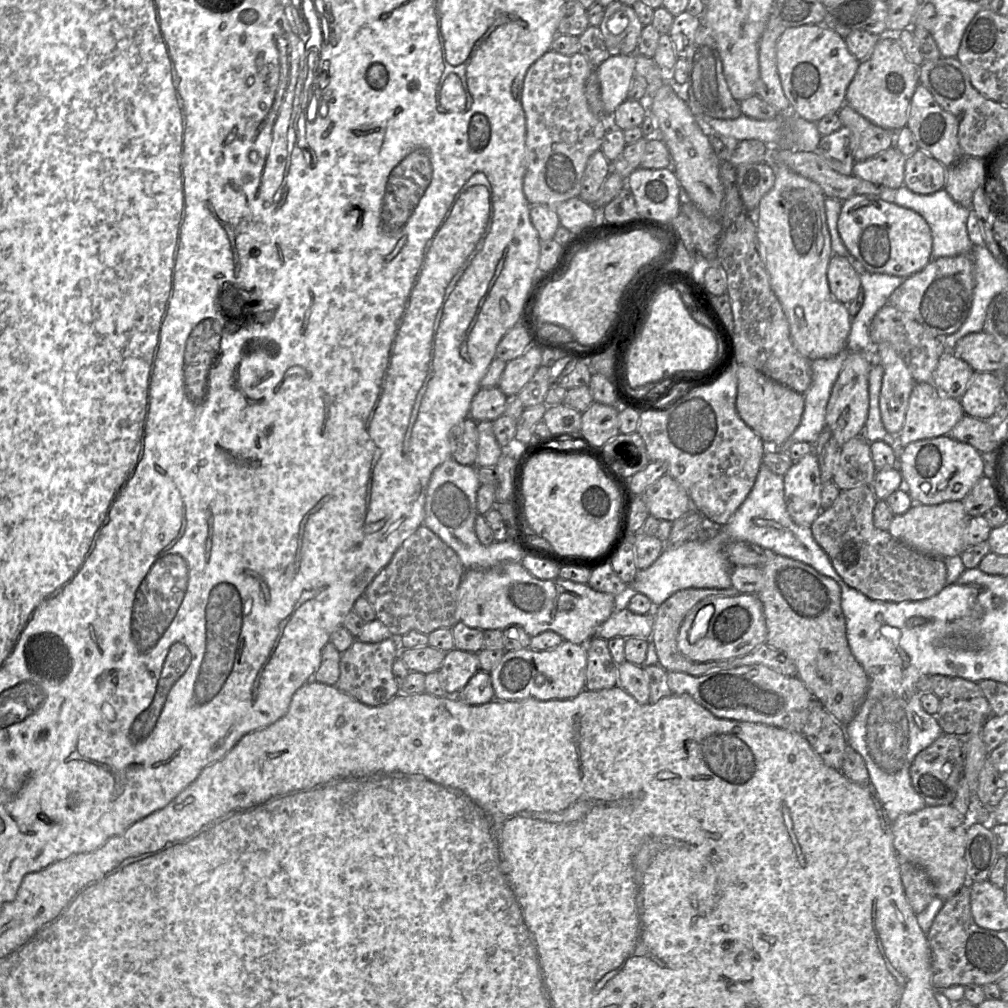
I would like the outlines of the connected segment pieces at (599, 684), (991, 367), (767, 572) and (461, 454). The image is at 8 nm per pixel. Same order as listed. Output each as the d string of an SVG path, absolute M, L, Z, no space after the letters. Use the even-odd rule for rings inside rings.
M594 636L586 644L585 689L598 691L618 685L618 664L613 660L607 640Z
M973 332L962 337L953 353L967 362L975 372L995 372L1001 367L1003 353L994 337L985 332Z
M778 554L760 569L763 586L756 596L767 627L765 643L790 658L796 665L797 677L824 709L838 723L847 725L865 698L869 679L847 641L840 586L808 564Z
M468 417L450 434L451 457L461 465L475 466L478 453L477 422Z

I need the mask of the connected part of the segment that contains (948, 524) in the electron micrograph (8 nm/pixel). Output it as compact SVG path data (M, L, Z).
M947 501L938 505L914 503L904 514L894 515L888 532L895 539L924 555L943 559L960 556L967 548L964 532L969 518L962 501Z

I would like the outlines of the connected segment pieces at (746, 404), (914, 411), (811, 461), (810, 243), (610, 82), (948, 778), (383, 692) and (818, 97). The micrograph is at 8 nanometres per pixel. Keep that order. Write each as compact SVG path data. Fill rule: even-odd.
M736 365L736 374L736 410L739 417L769 448L783 447L800 424L804 411L804 395L748 365Z
M932 382L916 383L909 397L904 425L899 433L903 448L911 442L950 435L951 430L965 415L959 399L941 395Z
M814 452L794 462L783 475L784 500L794 523L810 527L821 513L822 481Z
M783 163L771 165L775 182L760 200L755 212L758 252L768 273L771 288L789 323L791 340L796 350L813 361L829 358L847 348L852 317L847 305L836 300L829 288L827 269L833 255L825 211L825 194L815 182L791 171Z
M611 55L595 69L600 82L604 112L612 115L628 99L635 77L634 55Z
M943 733L915 756L909 770L911 782L927 806L952 805L964 771L963 741L962 737Z
M390 637L378 643L363 643L357 639L340 656L340 676L335 686L359 702L368 706L380 706L399 693L392 666L401 648L398 638Z
M823 24L785 28L776 44L776 57L781 86L792 114L814 123L828 114L838 113L846 102L847 88L860 63L849 51L845 39Z

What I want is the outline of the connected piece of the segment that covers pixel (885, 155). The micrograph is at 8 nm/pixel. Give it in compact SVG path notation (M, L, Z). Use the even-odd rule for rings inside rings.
M895 146L863 161L856 161L852 174L879 187L898 189L904 184L907 157Z

